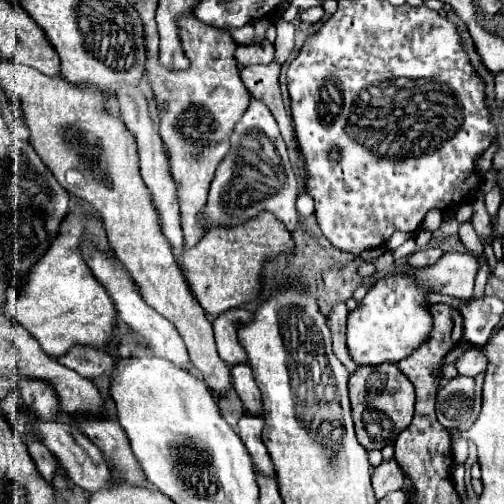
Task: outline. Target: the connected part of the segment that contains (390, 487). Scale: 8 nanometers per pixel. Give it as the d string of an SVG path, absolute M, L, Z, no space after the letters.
M384 461L382 465L378 465L372 473L372 487L376 493L376 499L382 499L384 495L402 489L404 485L404 473L402 469L396 465L396 461Z

